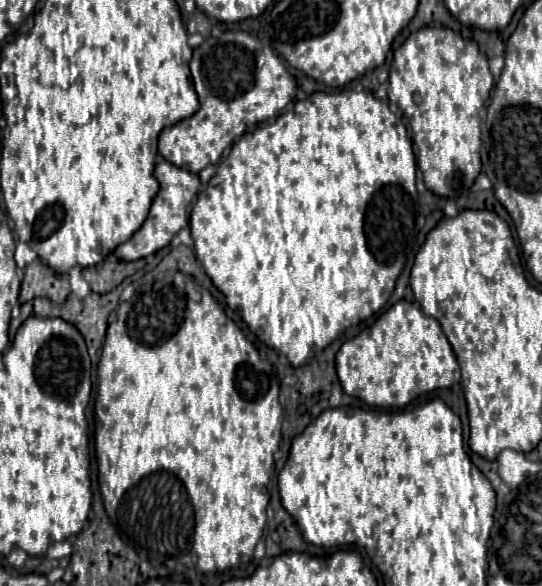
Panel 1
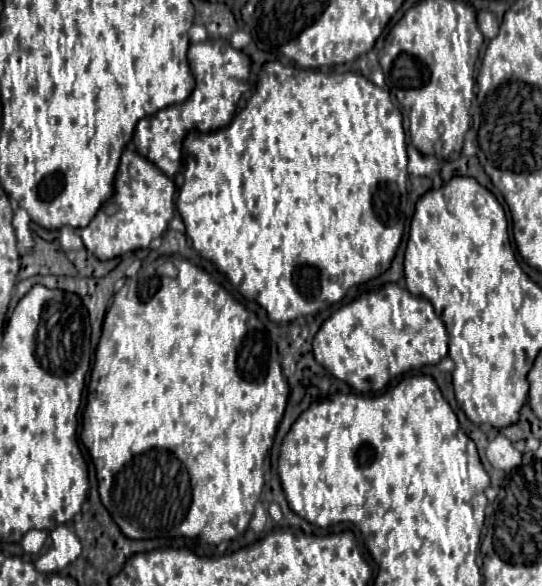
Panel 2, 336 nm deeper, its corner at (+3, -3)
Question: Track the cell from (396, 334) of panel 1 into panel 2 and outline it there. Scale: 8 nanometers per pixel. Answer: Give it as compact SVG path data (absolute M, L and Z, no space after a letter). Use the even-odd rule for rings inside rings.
M387 283L377 291L363 293L355 301L341 305L317 331L313 339L313 353L333 377L349 383L359 393L383 391L397 375L423 367L437 365L447 355L447 331L441 317L433 311L433 305L425 297L415 297L397 283Z

